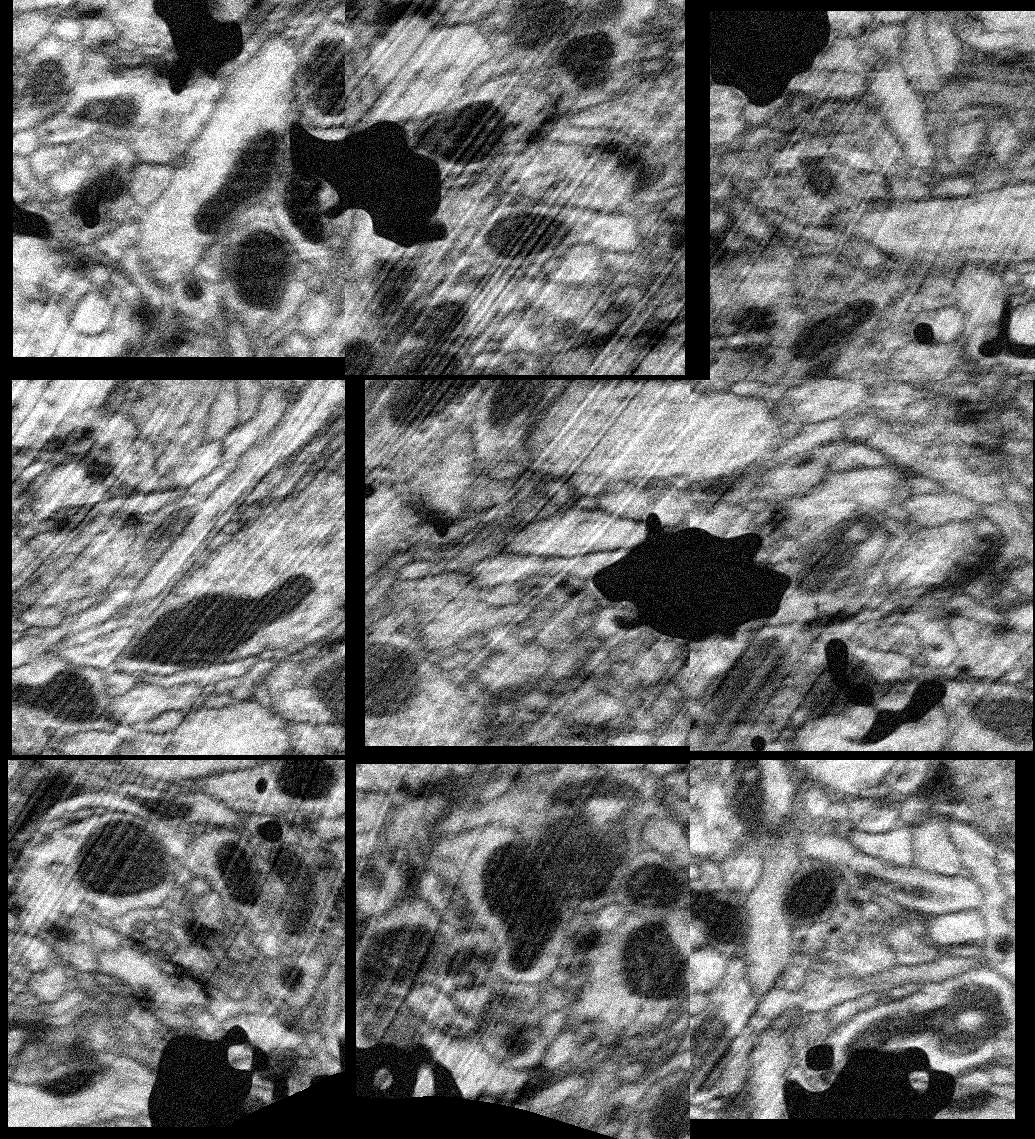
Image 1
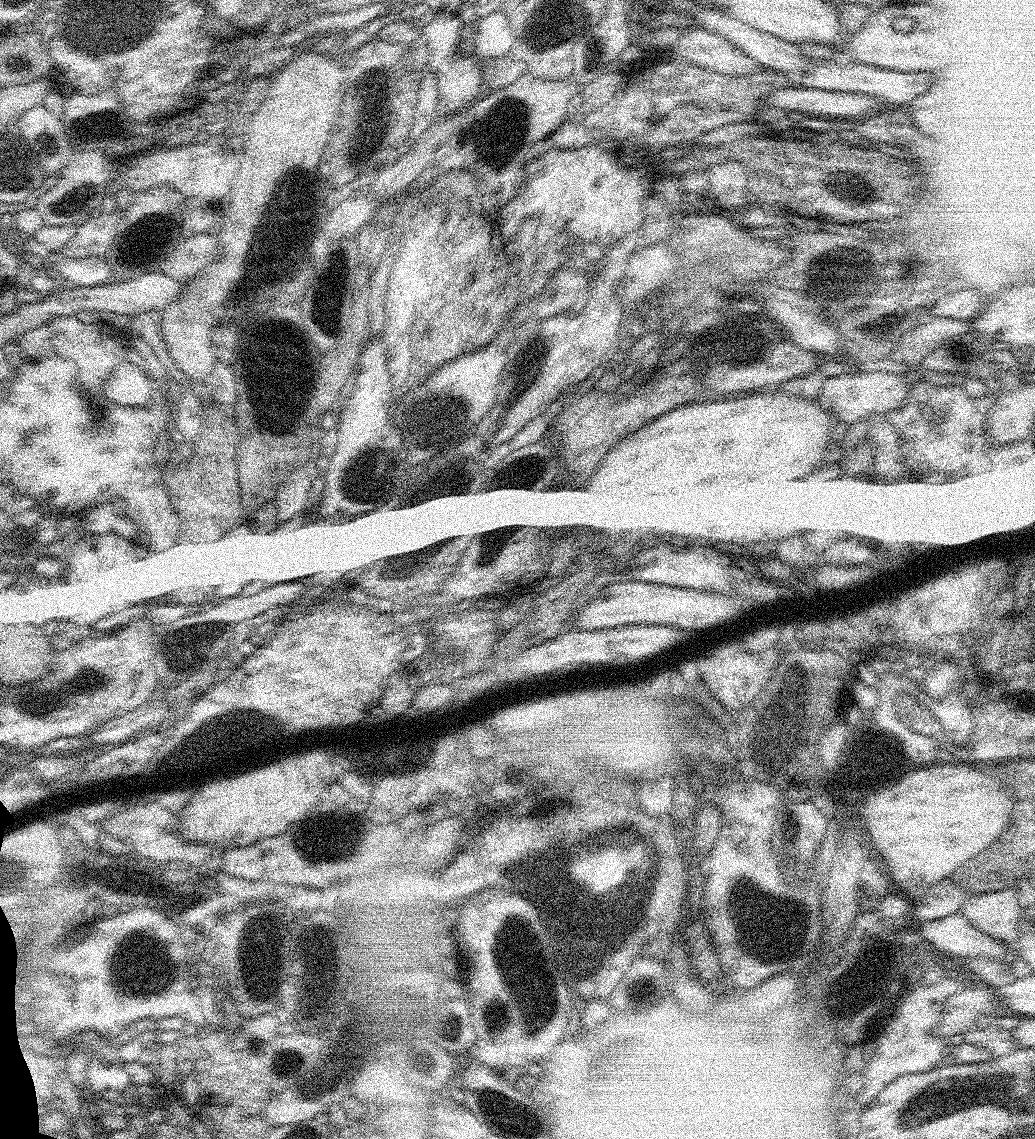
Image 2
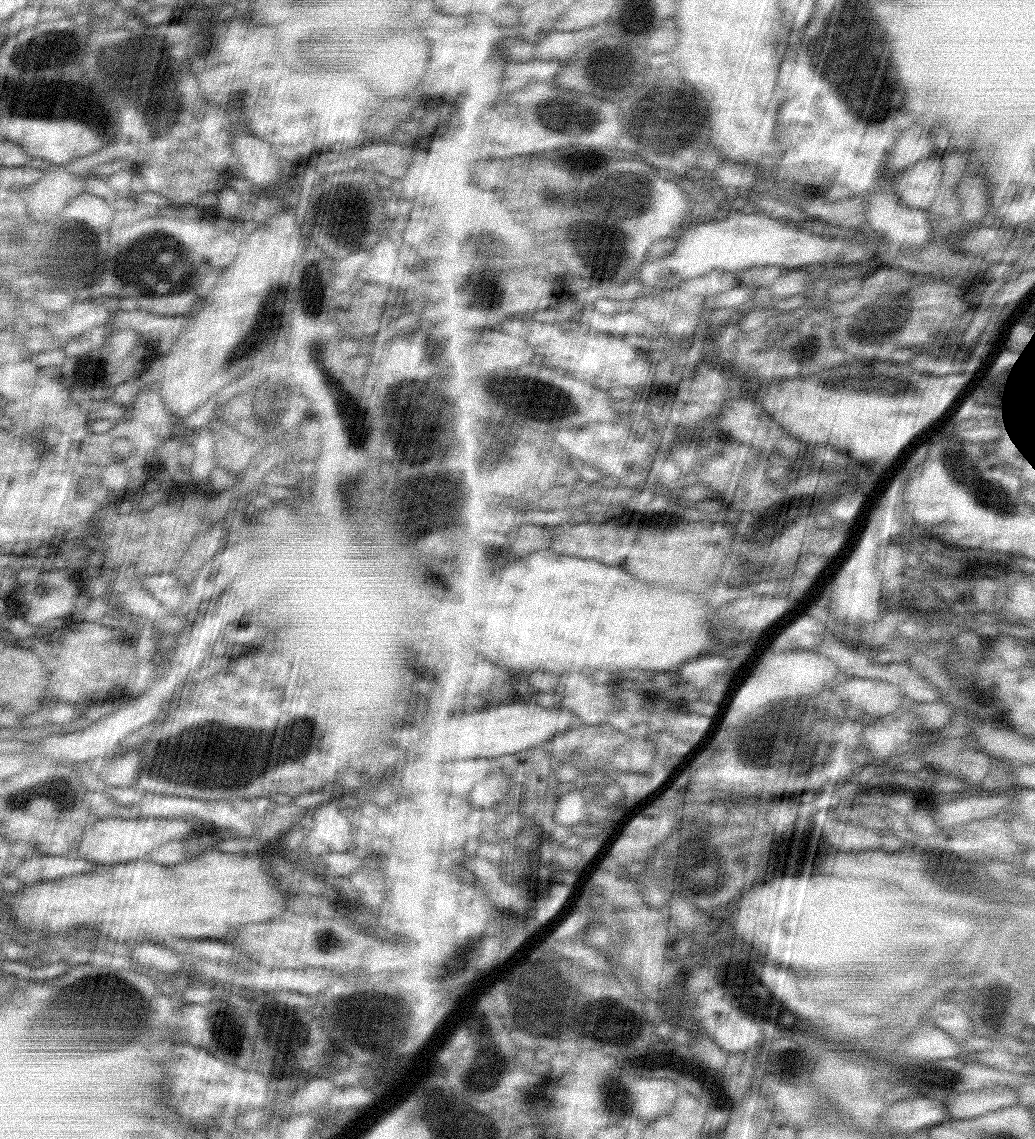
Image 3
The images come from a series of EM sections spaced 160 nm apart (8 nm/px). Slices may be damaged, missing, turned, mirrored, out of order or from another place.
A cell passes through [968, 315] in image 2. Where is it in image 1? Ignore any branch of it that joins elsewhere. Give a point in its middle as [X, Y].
[940, 325]

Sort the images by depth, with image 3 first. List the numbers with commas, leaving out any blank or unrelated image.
3, 1, 2

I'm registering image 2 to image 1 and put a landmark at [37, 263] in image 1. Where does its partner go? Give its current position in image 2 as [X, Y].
[67, 330]

